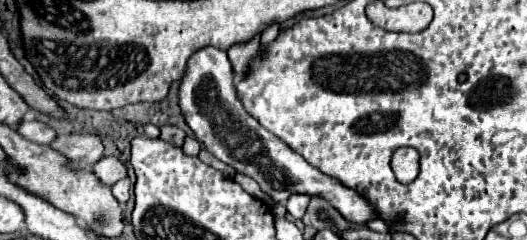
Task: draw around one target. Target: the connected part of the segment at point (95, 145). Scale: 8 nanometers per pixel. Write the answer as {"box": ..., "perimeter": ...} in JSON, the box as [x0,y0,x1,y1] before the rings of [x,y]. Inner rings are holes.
{"box":[52,134,102,170],"perimeter":[[[68,134],[68,136],[58,136],[52,144],[54,150],[64,154],[76,170],[92,168],[100,158],[102,158],[102,142],[96,134]]]}

